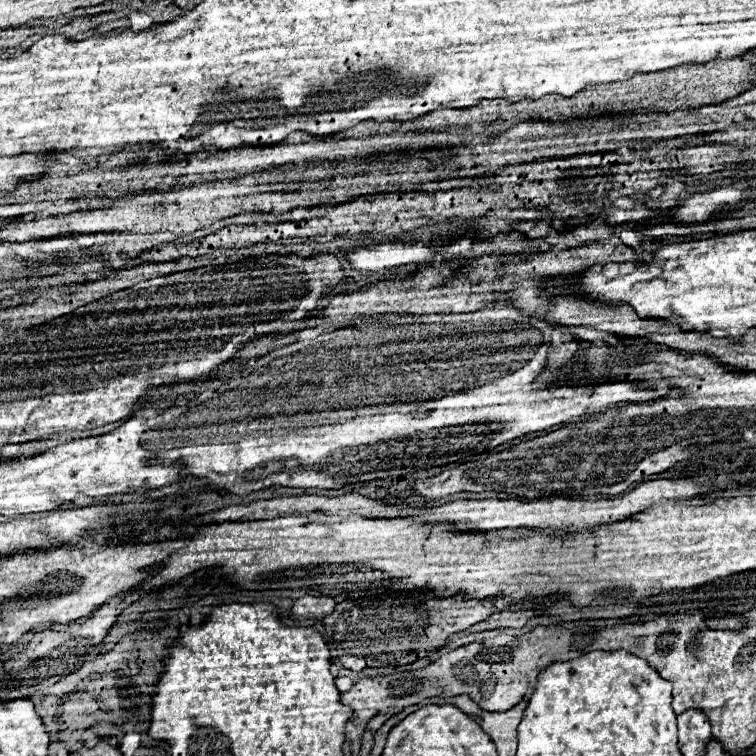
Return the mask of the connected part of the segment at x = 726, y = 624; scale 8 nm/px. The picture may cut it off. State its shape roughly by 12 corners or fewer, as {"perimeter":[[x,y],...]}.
{"perimeter":[[738,616],[708,618],[708,628],[738,630],[742,620]]}

